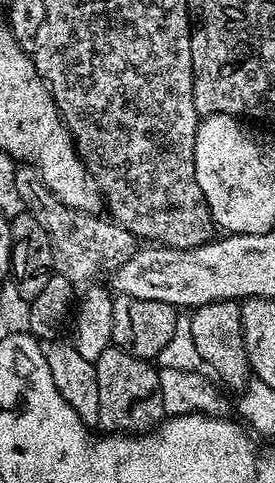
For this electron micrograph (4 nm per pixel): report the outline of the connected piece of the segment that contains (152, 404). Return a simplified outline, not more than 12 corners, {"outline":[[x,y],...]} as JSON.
{"outline":[[111,347],[95,364],[97,421],[148,433],[166,411],[146,358]]}

